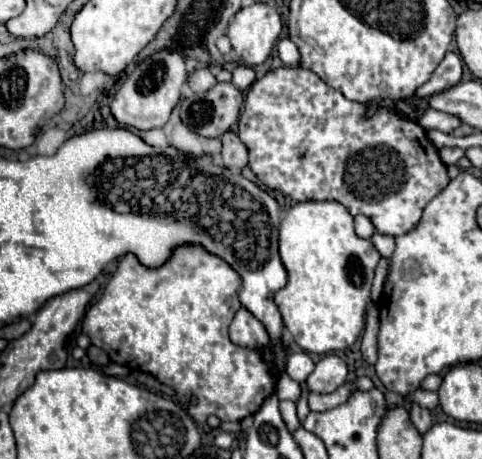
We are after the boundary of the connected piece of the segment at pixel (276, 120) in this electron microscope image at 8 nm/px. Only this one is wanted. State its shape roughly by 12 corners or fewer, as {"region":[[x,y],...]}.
{"region":[[313,71],[251,85],[239,139],[293,201],[397,237],[447,167],[395,109]]}

